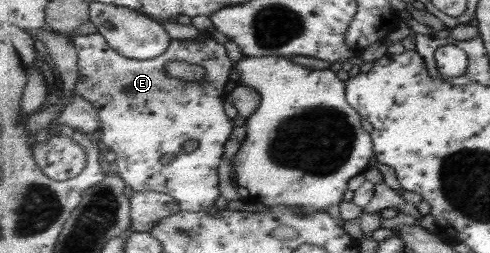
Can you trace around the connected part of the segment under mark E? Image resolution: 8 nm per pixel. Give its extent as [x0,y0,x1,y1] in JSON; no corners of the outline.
[72,32,235,213]

